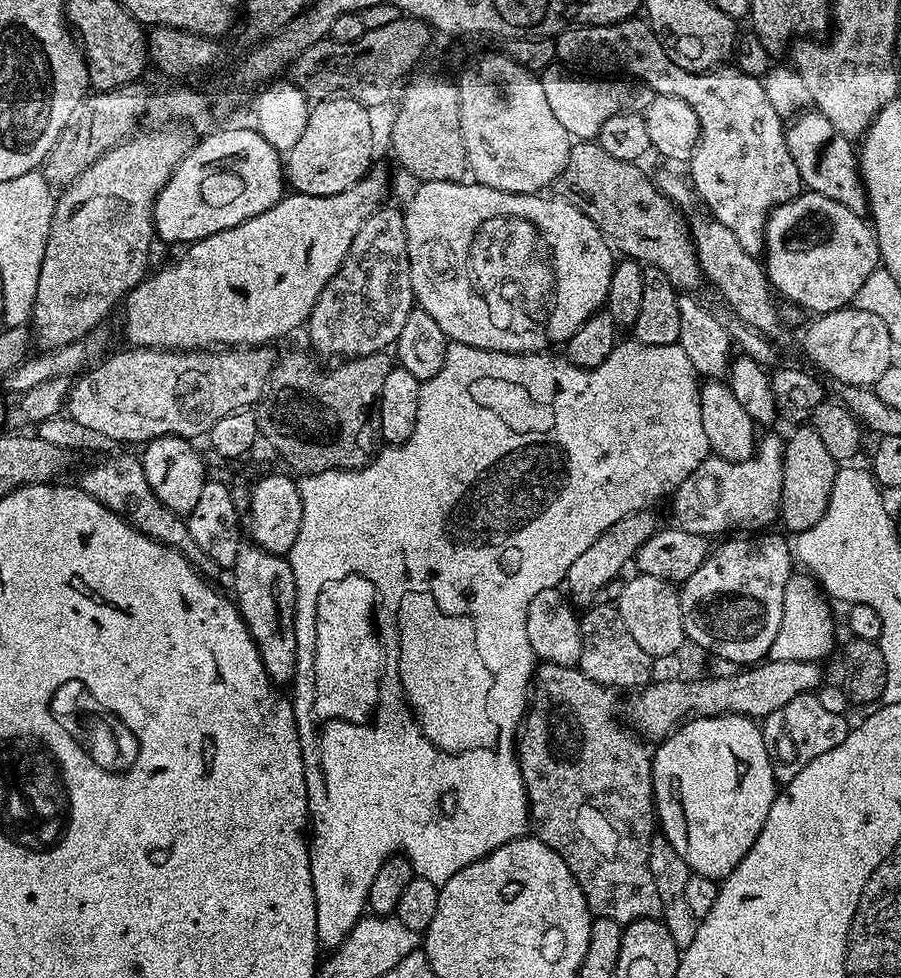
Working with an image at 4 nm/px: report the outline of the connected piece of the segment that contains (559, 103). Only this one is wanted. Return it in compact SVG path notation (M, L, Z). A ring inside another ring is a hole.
M553 66L543 73L542 79L546 90L546 102L550 102L550 110L554 110L554 118L558 118L558 122L562 122L562 126L568 131L569 136L577 141L595 141L600 135L602 126L606 122L610 122L610 118L614 118L614 114L619 112L643 113L644 109L650 106L654 95L651 88L641 86L636 82L625 82L620 78L588 78L592 80L583 80L580 77L583 75L568 72L563 72L560 66Z

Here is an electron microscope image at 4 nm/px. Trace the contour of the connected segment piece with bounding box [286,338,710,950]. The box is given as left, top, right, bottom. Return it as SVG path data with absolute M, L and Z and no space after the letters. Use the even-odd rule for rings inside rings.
M628 338L628 341L626 341L626 342L625 342L625 344L624 344L624 341L623 341L623 342L620 342L620 343L617 343L617 346L616 346L616 349L615 349L615 350L613 350L613 351L612 351L612 353L611 353L611 354L610 354L610 358L606 358L606 362L602 362L602 366L594 366L594 367L593 367L593 368L579 368L579 367L578 367L578 366L574 366L574 365L573 365L573 364L572 364L572 363L571 363L571 362L569 362L569 360L565 360L565 359L564 359L564 357L563 357L563 355L560 355L560 354L556 354L556 357L552 357L552 356L548 356L548 355L552 355L552 354L545 354L545 353L544 353L544 352L530 352L530 353L527 353L527 354L517 354L517 353L514 353L514 352L491 352L491 351L490 351L490 350L482 350L482 349L481 349L481 348L475 348L475 347L474 347L474 346L466 346L466 345L465 345L465 344L458 344L458 343L455 343L455 342L452 342L452 343L449 343L449 346L448 346L448 349L447 349L447 350L446 350L446 362L445 362L445 363L444 363L444 365L443 365L443 366L442 366L442 370L438 370L438 374L434 374L434 378L430 378L430 379L429 379L429 380L425 380L425 381L423 381L423 383L421 383L421 385L420 385L420 397L419 397L419 398L418 398L418 422L417 422L417 423L416 423L416 425L415 425L415 426L414 426L414 434L410 434L410 438L409 438L409 439L408 439L408 440L407 440L407 441L406 441L406 443L404 443L404 444L398 444L398 445L395 445L395 446L384 446L384 447L381 447L381 448L380 448L380 449L379 449L379 451L377 451L377 453L376 453L376 455L375 455L375 456L373 456L373 457L372 457L372 459L371 459L371 460L369 460L369 461L368 461L368 463L367 463L367 465L366 465L366 466L365 466L365 467L362 467L362 468L347 468L347 469L346 469L346 470L326 470L326 471L325 471L325 472L319 472L319 473L318 473L318 474L310 474L310 475L309 475L309 476L306 476L306 475L301 475L301 476L300 476L300 477L299 477L299 480L298 480L298 483L299 483L299 485L300 485L300 493L301 493L301 494L302 494L302 530L298 530L298 538L294 538L294 546L293 546L293 547L292 547L292 549L291 549L291 550L290 550L290 551L289 551L289 552L288 552L288 554L287 554L287 557L286 557L286 558L287 558L287 560L288 560L288 561L289 561L289 562L290 562L290 566L291 566L291 567L292 567L292 569L293 569L293 570L294 570L294 582L295 582L295 583L296 583L296 641L297 641L297 642L298 642L298 662L297 662L297 663L296 663L296 674L297 674L297 677L298 677L298 680L299 680L299 683L301 683L301 682L302 682L302 683L304 683L304 684L305 684L305 686L306 686L306 687L308 687L308 688L304 688L304 689L302 689L302 690L301 690L301 692L300 692L300 704L299 704L299 700L298 700L298 703L297 703L297 704L296 704L296 705L295 705L295 709L296 709L296 729L297 729L297 730L298 730L298 734L299 734L299 735L300 735L300 749L301 749L301 750L302 750L302 758L303 758L303 759L304 759L304 777L305 777L305 778L306 778L306 790L307 790L307 791L308 791L308 814L309 814L309 817L310 817L310 843L309 843L309 845L308 845L308 861L309 861L309 862L310 862L310 874L311 874L311 875L312 875L312 885L313 885L313 886L314 886L314 898L315 898L315 899L316 899L316 939L317 939L317 941L319 941L319 943L320 943L320 944L321 944L321 945L323 945L323 947L324 947L324 944L325 944L325 946L326 946L326 948L325 948L325 949L328 949L328 950L331 950L331 949L333 949L333 948L336 948L336 947L337 947L337 946L339 946L339 945L340 945L340 944L341 944L341 942L342 942L342 941L343 941L343 940L344 940L344 939L346 939L346 937L348 937L348 935L349 935L349 934L350 934L350 930L354 930L354 926L355 926L355 925L356 925L356 924L357 924L357 923L358 923L358 921L360 921L360 919L362 919L362 917L363 917L363 916L364 916L364 915L365 915L365 912L366 912L366 905L367 905L367 902L368 902L368 891L369 891L369 890L370 890L370 882L374 882L374 874L378 874L378 866L382 866L382 862L386 862L386 858L388 858L388 857L390 857L390 856L394 856L394 855L397 855L397 854L399 854L399 855L401 855L401 856L404 856L404 857L405 857L405 858L406 858L406 859L408 859L408 861L409 861L409 862L410 862L410 863L412 863L412 871L413 871L413 873L415 873L415 875L416 875L416 876L417 876L417 877L419 877L419 879L421 879L421 880L429 880L429 881L430 881L430 882L434 882L434 883L435 883L435 884L436 884L436 885L437 885L437 886L439 886L439 885L442 885L442 884L445 884L445 883L446 883L446 882L447 882L447 880L449 880L449 879L450 879L450 878L454 878L454 874L458 874L458 870L462 870L462 869L463 869L463 868L465 868L465 867L466 867L466 866L470 866L470 862L478 862L478 861L479 861L479 860L481 860L481 859L482 859L482 858L483 858L483 856L485 856L485 855L486 855L486 854L490 854L490 853L491 853L491 852L493 852L493 851L494 851L494 850L498 850L498 846L502 846L502 845L503 845L503 844L505 844L505 843L506 843L506 842L510 842L510 841L511 841L511 840L517 840L517 839L518 839L518 838L519 838L519 837L520 837L520 836L522 836L522 835L525 835L525 833L527 833L527 832L528 832L528 831L529 831L529 828L530 828L530 817L529 817L529 814L528 814L528 795L527 795L527 794L526 794L526 790L525 790L525 789L524 789L524 779L523 779L523 778L522 778L522 774L521 774L521 773L520 773L520 762L519 762L519 759L518 759L518 733L519 733L519 731L520 731L520 729L521 729L521 727L522 727L522 725L523 725L523 723L524 723L524 713L525 713L525 712L527 712L527 711L528 711L528 702L529 702L529 699L530 699L530 689L531 689L531 687L532 687L532 678L533 678L533 675L534 675L534 669L535 669L535 668L536 668L536 667L537 667L537 664L538 664L538 661L537 661L537 659L536 659L536 655L535 655L535 654L534 654L534 650L533 650L533 649L532 649L532 647L531 647L531 646L530 646L530 637L529 637L529 636L528 636L528 635L526 635L526 610L530 610L530 598L534 598L534 594L538 594L538 590L546 590L546 589L547 589L547 588L555 588L555 587L557 587L557 586L560 586L560 585L563 585L563 584L564 584L564 583L565 583L565 580L566 580L566 577L567 577L567 574L568 574L568 571L569 571L569 570L570 570L570 566L571 566L571 565L572 565L572 564L573 564L573 563L574 563L574 562L575 562L575 560L577 560L577 558L578 558L578 557L580 557L580 556L581 556L581 555L582 555L582 553L583 553L583 552L585 552L585 551L586 551L586 550L587 550L587 549L588 549L588 547L590 547L590 546L591 546L591 544L592 544L592 543L593 543L593 542L594 542L594 541L596 541L596 539L598 539L598 537L599 537L599 536L600 536L600 535L602 535L602 533L604 533L604 532L605 532L605 531L606 531L606 530L610 530L610 526L614 526L614 522L618 522L618 518L622 518L622 517L623 517L623 516L625 516L625 515L626 515L626 514L630 514L630 513L631 513L631 512L638 512L638 511L641 511L641 510L644 510L644 509L647 509L647 508L648 508L648 507L649 507L649 506L652 506L652 503L654 503L654 502L655 502L655 500L656 500L656 499L658 499L658 498L659 498L659 496L668 496L668 497L671 497L671 496L672 496L672 495L673 495L673 493L675 493L675 491L676 491L676 487L678 487L678 486L679 486L679 485L680 485L680 484L681 484L681 482L682 482L682 481L684 481L684 480L685 480L685 479L686 479L686 478L690 478L690 474L691 474L691 473L692 473L692 472L693 472L693 471L694 471L694 470L698 470L698 466L699 466L699 465L700 465L700 463L702 463L702 461L703 461L703 460L704 460L704 459L705 459L705 458L706 458L706 457L708 457L708 455L710 455L710 449L709 449L709 447L708 447L708 439L707 439L707 438L706 438L706 430L705 430L705 428L704 428L704 427L703 427L703 426L702 426L702 406L701 406L701 405L700 405L700 385L701 385L701 381L700 381L700 380L699 380L699 379L698 379L698 373L696 373L696 371L695 371L695 370L694 370L694 366L690 366L690 358L686 358L686 350L682 350L682 346L681 346L681 345L680 345L680 344L679 344L679 342L677 342L677 343L674 343L674 344L671 344L671 345L670 345L670 346L646 346L646 345L645 345L645 344L640 344L640 343L639 343L639 342L638 342L638 341L637 341L637 340L635 340L635 338ZM379 700L380 700L380 712L372 712L372 708L371 708L371 706L370 706L370 705L368 705L368 704L376 704L376 703L378 703L378 702L379 702Z

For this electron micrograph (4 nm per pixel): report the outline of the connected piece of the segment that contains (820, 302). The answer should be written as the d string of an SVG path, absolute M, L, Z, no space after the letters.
M801 191L790 202L775 208L762 232L762 260L769 284L805 313L823 314L849 307L858 290L862 290L862 282L882 264L871 223L834 202L834 198L822 198L817 192Z

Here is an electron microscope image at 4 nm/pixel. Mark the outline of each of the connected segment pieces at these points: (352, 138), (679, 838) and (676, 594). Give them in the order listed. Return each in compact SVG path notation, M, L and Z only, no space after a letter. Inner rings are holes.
M345 96L315 101L309 107L302 138L298 138L294 150L287 152L282 164L287 187L301 196L333 196L364 179L373 167L372 147L376 144L372 137L372 116L369 109Z
M697 716L685 720L679 728L675 728L669 736L659 741L655 748L651 753L652 798L656 802L659 831L668 839L670 846L674 846L674 850L678 850L680 857L687 862L688 867L695 875L705 876L719 882L735 870L738 862L742 862L742 858L746 858L750 846L754 846L758 834L762 834L762 826L766 826L766 814L770 814L770 806L778 791L778 785L770 766L770 758L766 754L766 742L761 725L750 716Z
M643 574L633 577L633 580L625 582L620 597L614 600L616 609L622 614L622 622L626 622L626 630L630 630L638 646L654 658L677 655L681 651L679 648L686 644L680 588L671 580Z

